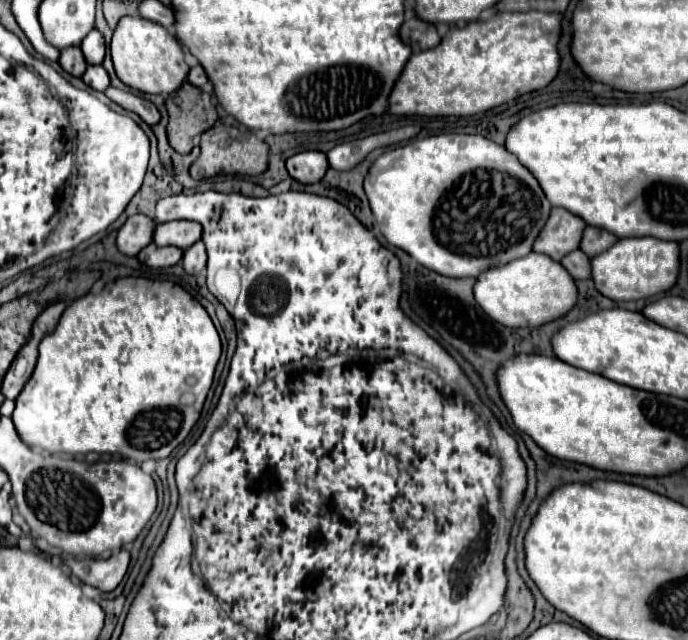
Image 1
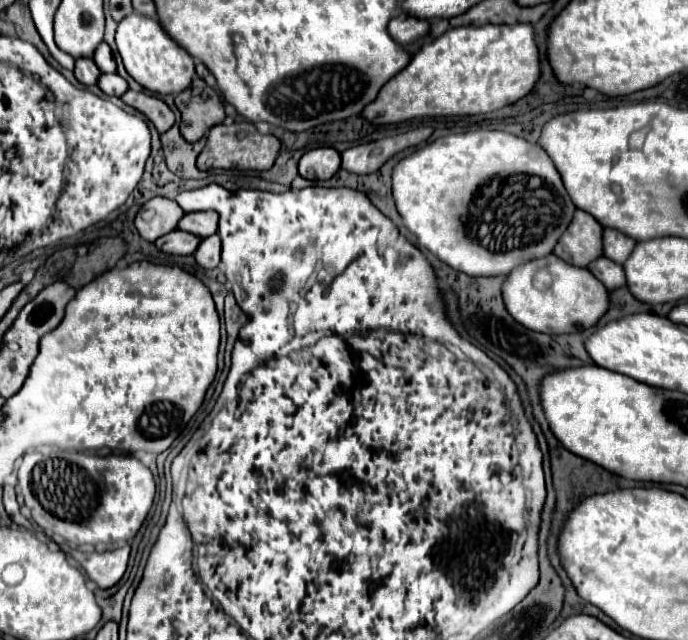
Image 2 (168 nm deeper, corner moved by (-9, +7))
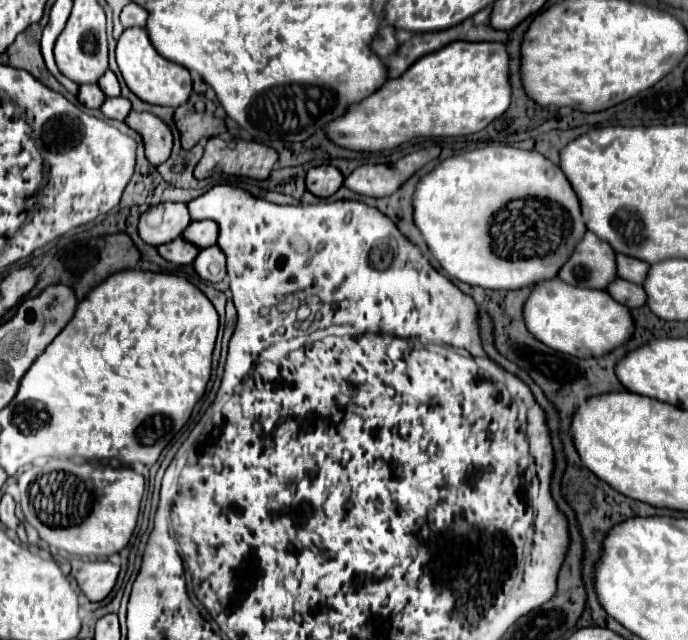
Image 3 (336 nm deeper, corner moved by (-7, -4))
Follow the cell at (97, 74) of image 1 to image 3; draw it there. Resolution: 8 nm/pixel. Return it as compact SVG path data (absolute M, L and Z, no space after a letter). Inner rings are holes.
M115 96L115 98L105 98L103 106L101 106L101 112L107 116L107 118L115 118L115 120L123 120L131 110L131 102L123 96Z

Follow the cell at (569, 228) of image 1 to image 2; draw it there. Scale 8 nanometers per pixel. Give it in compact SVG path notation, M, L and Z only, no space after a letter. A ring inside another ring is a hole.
M577 211L553 253L575 267L587 267L603 255L603 227L589 213Z

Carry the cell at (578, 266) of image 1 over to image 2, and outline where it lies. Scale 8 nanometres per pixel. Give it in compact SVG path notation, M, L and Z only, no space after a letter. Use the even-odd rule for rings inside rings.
M599 257L597 261L593 261L589 265L589 271L601 281L607 285L607 289L619 289L619 287L625 287L625 273L623 273L623 267L609 261L607 257Z

